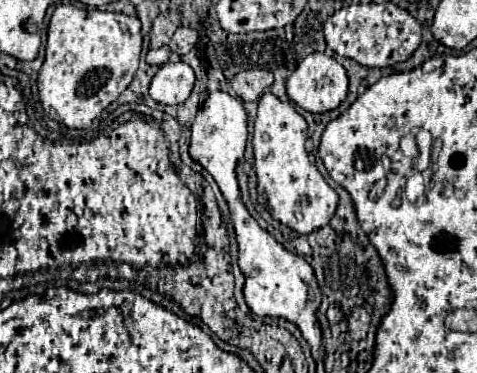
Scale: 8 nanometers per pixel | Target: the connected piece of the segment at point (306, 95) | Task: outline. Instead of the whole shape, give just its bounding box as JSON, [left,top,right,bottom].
[286,52,348,114]

